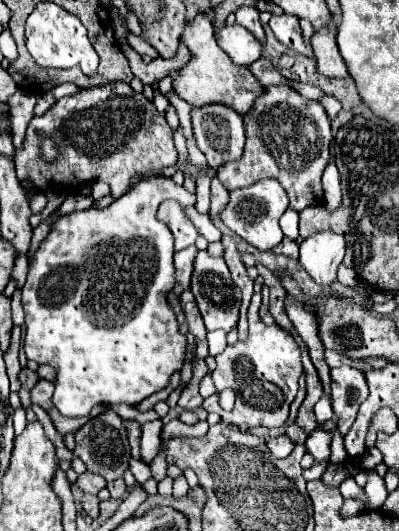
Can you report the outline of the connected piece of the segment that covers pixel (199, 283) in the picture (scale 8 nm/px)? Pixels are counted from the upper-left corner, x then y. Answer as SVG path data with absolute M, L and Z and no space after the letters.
M198 251L196 261L194 261L194 275L192 275L192 287L190 289L196 297L198 309L202 313L202 319L204 319L208 331L222 329L228 333L238 325L242 295L240 295L240 291L236 295L236 285L230 279L230 271L228 271L222 257L210 257L206 251Z

